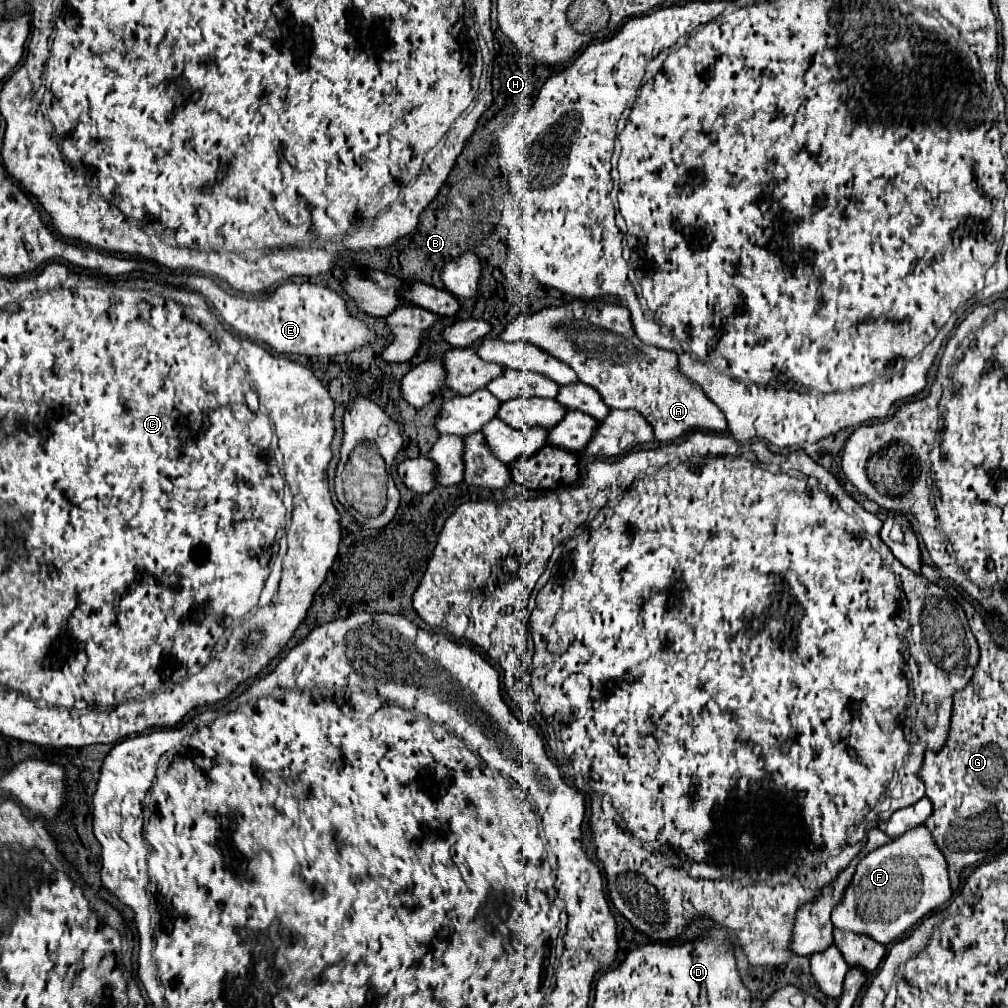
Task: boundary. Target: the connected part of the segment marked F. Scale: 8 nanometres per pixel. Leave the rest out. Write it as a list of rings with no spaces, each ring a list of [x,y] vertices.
[[[919,826],[861,858],[845,900],[833,910],[831,920],[839,930],[869,934],[873,940],[889,944],[931,910],[949,902],[951,894],[947,860],[931,832]]]

